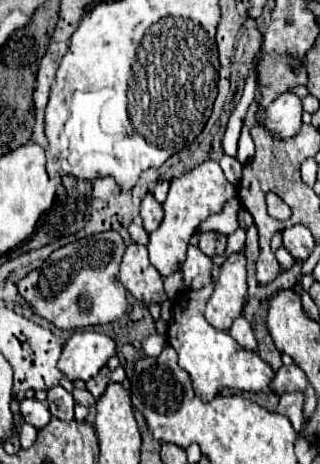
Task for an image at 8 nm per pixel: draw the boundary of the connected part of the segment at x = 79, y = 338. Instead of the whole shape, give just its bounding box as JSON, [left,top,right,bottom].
[59,331,117,379]

